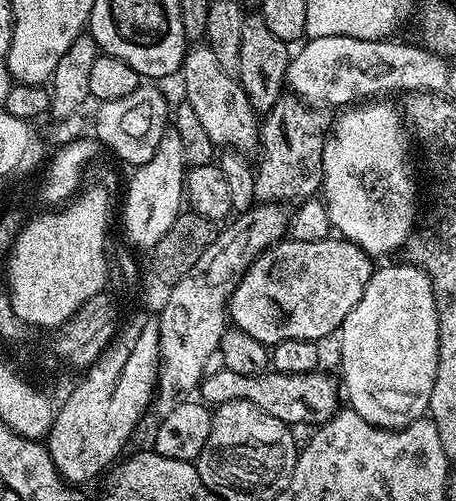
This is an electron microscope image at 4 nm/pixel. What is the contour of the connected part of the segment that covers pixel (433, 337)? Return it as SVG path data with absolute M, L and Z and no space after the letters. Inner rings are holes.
M408 262L401 264L393 264L374 269L369 280L369 284L365 286L365 292L362 293L361 300L354 305L353 311L349 312L339 329L339 362L341 364L341 384L343 392L350 409L357 412L357 416L361 416L361 420L369 420L369 424L379 426L383 430L402 430L411 422L424 417L424 414L430 409L433 385L436 380L437 366L439 364L439 348L440 348L440 324L436 310L436 298L433 296L432 282L422 269L413 266Z

